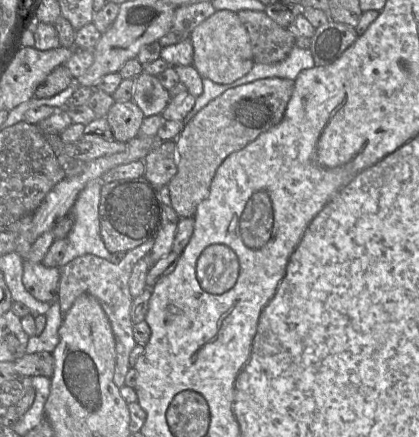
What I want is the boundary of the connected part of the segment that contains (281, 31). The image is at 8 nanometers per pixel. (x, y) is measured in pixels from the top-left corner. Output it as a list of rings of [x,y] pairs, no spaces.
[[[240,10],[237,15],[249,33],[255,63],[275,64],[281,62],[295,46],[296,37],[287,28],[272,20],[265,11]]]

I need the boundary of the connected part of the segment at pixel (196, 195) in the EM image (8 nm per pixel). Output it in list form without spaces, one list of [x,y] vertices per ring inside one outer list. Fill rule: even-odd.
[[[262,78],[231,88],[210,101],[187,124],[175,139],[177,146],[177,173],[168,183],[173,209],[180,218],[191,218],[198,205],[209,195],[210,185],[221,163],[232,153],[241,150],[281,122],[294,90],[294,81],[287,78]]]

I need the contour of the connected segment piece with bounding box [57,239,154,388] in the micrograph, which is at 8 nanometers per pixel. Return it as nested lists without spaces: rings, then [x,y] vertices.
[[[150,239],[138,247],[126,252],[125,257],[118,264],[108,260],[85,254],[68,262],[60,269],[57,300],[60,304],[62,319],[71,308],[75,299],[82,294],[95,297],[109,319],[115,340],[116,364],[113,381],[118,388],[125,385],[125,377],[130,368],[129,356],[136,345],[133,337],[133,323],[131,321],[131,306],[133,297],[130,294],[129,278],[133,266],[152,249],[154,239]]]

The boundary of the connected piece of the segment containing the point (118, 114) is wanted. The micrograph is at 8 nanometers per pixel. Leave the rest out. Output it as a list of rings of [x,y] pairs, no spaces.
[[[133,100],[114,102],[106,115],[114,140],[124,143],[137,137],[144,118],[143,112]]]

